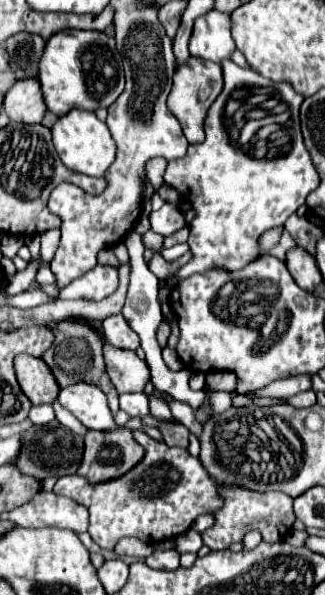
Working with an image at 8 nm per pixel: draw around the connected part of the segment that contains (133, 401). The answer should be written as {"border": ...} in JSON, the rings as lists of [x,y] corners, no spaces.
{"border":[[[125,393],[119,395],[121,409],[131,417],[143,417],[149,415],[149,399],[145,393]]]}

